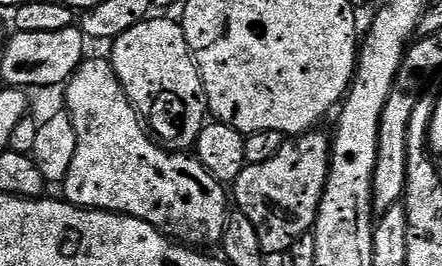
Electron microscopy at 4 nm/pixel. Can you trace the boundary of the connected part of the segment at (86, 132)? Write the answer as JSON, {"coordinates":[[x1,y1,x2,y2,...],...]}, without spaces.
{"coordinates":[[84,59,71,79,66,81,66,88,65,111,75,127,77,150,73,154,67,177,61,182,62,199,69,204,76,204,78,208,95,208,98,212,117,212,121,216,144,220,158,232,183,246,203,246,199,244,207,243,218,245,229,219,228,189,215,180,213,174,209,174,209,170,205,170,205,166,194,155,183,156,187,154,179,150,168,150,152,139,148,129,141,123,139,113,131,105,131,99,125,94,121,82,115,77,110,59]]}

